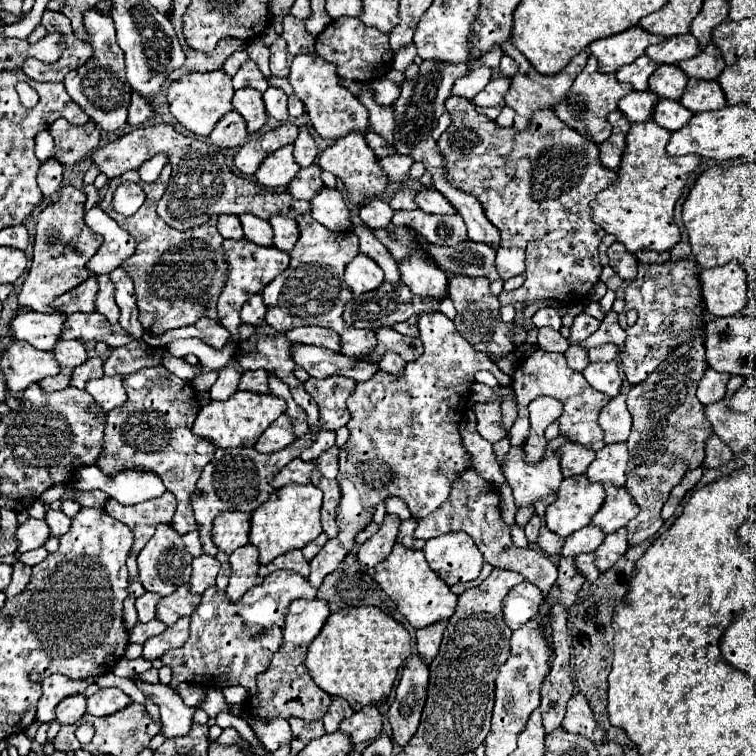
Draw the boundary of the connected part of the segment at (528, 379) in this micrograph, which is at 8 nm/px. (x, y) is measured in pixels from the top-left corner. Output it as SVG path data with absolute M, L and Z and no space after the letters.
M536 350L530 358L520 362L520 366L516 368L512 390L514 390L516 402L518 402L518 418L510 428L510 438L508 438L510 446L524 446L524 442L528 438L528 410L526 408L538 396L554 396L564 404L564 412L560 416L560 434L562 436L566 436L570 442L586 446L588 450L594 450L594 452L604 446L604 436L598 426L598 414L610 402L610 398L600 394L598 390L594 390L580 372L572 370L566 364L564 354Z

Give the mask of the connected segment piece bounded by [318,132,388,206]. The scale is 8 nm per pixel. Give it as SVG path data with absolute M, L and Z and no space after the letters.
M350 132L346 134L344 138L340 138L338 142L334 142L330 148L326 148L320 158L318 158L318 164L322 170L328 170L332 172L336 178L340 178L348 190L348 196L346 200L352 202L352 204L364 204L368 202L372 196L382 196L386 192L386 186L388 186L388 174L384 172L384 168L378 164L376 160L376 154L368 148L364 136L356 134L356 132Z

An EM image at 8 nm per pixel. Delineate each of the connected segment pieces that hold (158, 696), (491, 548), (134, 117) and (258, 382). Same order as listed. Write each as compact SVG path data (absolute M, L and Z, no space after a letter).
M134 678L138 688L154 702L160 706L162 712L162 734L166 738L176 738L188 734L192 726L192 714L194 708L186 706L182 698L168 686L164 684L142 684L138 678Z
M470 462L468 468L464 472L460 472L456 482L452 484L448 500L438 510L434 510L426 518L418 520L418 528L416 528L414 536L430 540L430 538L436 538L436 536L442 536L442 534L448 534L448 532L466 532L474 540L478 550L484 554L484 560L488 564L492 564L494 568L508 568L508 570L514 570L514 572L522 574L524 580L538 586L538 590L542 592L542 598L544 598L544 594L548 594L548 590L552 588L552 584L558 578L558 568L540 550L514 546L514 542L510 538L510 528L500 518L496 490L498 488L494 484L486 482L474 470L474 464Z
M136 90L132 92L132 102L128 108L128 124L142 124L146 120L150 120L154 116L154 106L150 102L144 102L144 98L140 98L140 94L136 94Z
M256 370L256 372L244 372L240 380L240 390L248 392L258 392L258 394L268 394L268 372L266 370Z

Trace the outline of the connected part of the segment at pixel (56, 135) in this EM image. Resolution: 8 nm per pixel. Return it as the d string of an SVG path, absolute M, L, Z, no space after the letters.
M60 118L50 126L50 134L56 142L54 158L64 166L76 166L82 158L96 150L100 142L100 132L94 122L86 122L84 126L72 126L64 118Z

